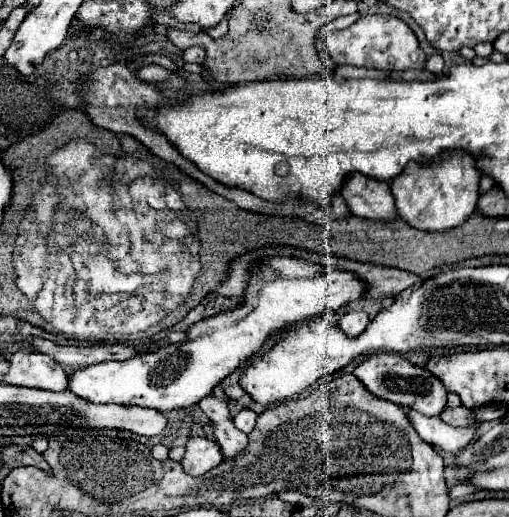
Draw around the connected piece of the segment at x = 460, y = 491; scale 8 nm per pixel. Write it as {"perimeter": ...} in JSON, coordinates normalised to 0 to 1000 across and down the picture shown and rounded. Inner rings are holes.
{"perimeter":[[[906,932],[886,946],[886,950],[880,954],[880,961],[884,967],[890,967],[896,963],[910,963],[919,956],[935,954],[939,950],[943,950],[943,946],[927,936]]]}

